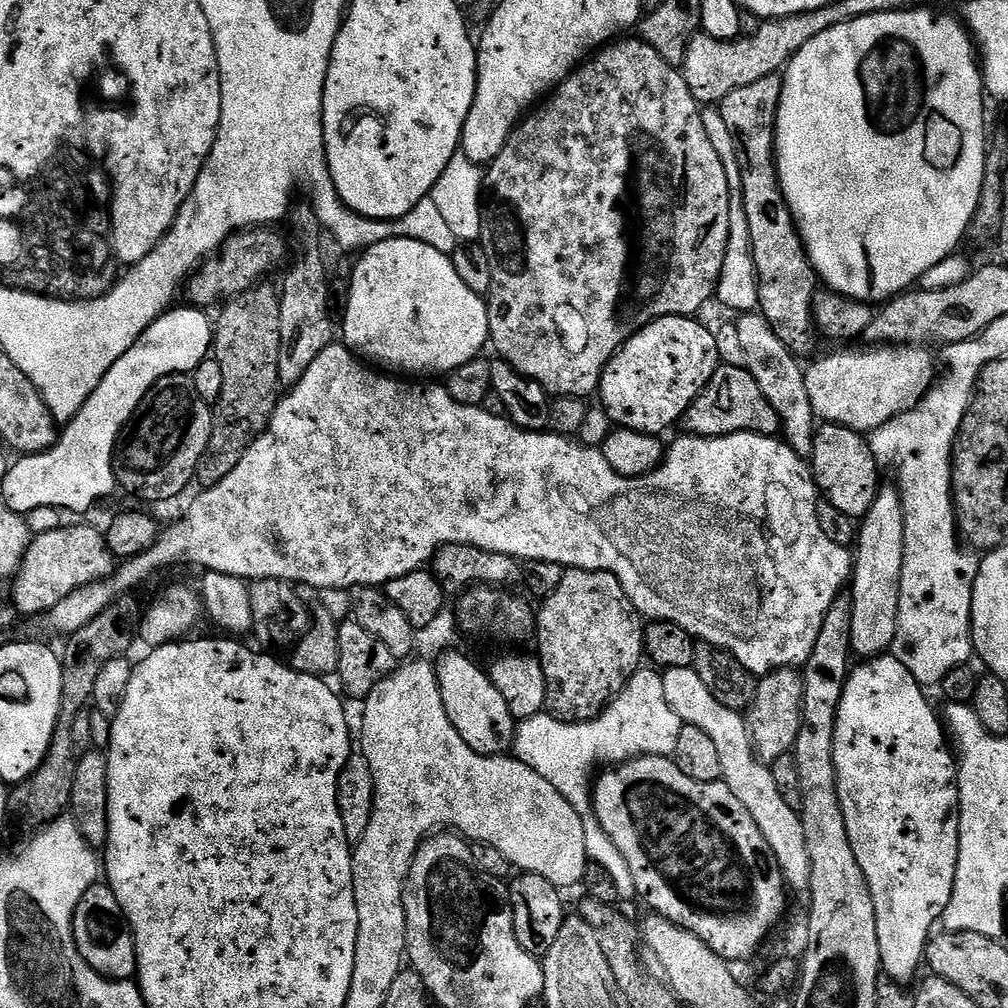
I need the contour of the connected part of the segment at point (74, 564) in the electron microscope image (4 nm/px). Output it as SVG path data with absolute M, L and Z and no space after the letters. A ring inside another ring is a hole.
M72 524L50 530L46 534L35 534L29 539L28 549L20 570L11 585L11 607L21 617L43 617L51 608L58 606L62 598L70 598L74 590L90 586L96 580L107 580L118 567L117 557L108 548L105 533L88 524Z

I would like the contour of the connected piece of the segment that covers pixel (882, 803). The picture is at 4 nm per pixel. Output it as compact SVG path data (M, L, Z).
M892 654L868 658L858 664L848 673L834 730L838 798L842 802L846 834L850 834L854 858L858 858L862 874L866 874L868 889L874 898L883 975L896 982L908 982L904 980L910 979L925 963L924 949L928 946L931 928L935 924L937 927L954 890L960 841L954 819L960 802L958 768L941 717L928 705L925 689L906 666Z

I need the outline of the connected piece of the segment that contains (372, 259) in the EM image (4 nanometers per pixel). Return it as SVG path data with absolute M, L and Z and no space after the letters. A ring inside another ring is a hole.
M398 236L395 240L378 242L373 248L365 248L357 260L360 261L357 262L352 276L350 275L348 285L348 309L342 321L342 327L344 327L342 340L361 361L367 362L385 373L395 374L400 378L436 378L439 377L436 376L439 372L441 374L453 372L458 366L477 359L483 353L480 351L483 350L484 344L486 348L489 343L488 305L485 297L474 294L474 290L470 290L470 286L466 286L466 282L462 282L462 278L458 278L458 270L454 270L451 256L434 250L434 246L426 246L426 242L418 242L417 240Z

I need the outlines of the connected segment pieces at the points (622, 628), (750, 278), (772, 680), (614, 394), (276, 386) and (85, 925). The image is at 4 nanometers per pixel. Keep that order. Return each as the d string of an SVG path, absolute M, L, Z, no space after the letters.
M585 568L565 571L562 582L554 594L543 597L536 614L534 644L540 647L538 659L546 674L546 712L567 724L581 724L599 716L610 701L624 689L628 679L640 671L645 659L645 617L622 590L622 582L613 572L591 572Z
M708 106L702 111L702 126L706 126L706 134L718 158L722 158L722 167L726 170L726 182L730 182L730 242L726 246L726 258L722 262L722 274L716 287L715 299L721 300L735 314L752 314L759 309L758 282L754 270L754 258L750 246L750 226L746 226L746 210L742 206L742 174L738 166L738 152L734 138L730 138L730 130L726 130L726 122L722 119L719 107Z
M779 668L769 676L759 677L754 694L754 702L746 710L748 733L752 736L752 749L765 764L775 765L775 760L787 757L796 745L798 730L802 730L802 694L804 693L804 677L796 668Z
M663 316L657 320L649 322L645 328L641 328L629 338L624 345L620 347L616 357L612 359L606 366L606 370L600 379L600 386L598 389L598 400L605 412L607 412L613 425L621 428L629 428L635 432L651 432L653 434L664 434L664 431L671 426L672 423L683 421L684 411L694 402L694 398L698 398L698 394L702 394L702 390L706 386L706 382L714 374L714 370L720 365L720 358L718 358L718 342L715 336L702 324L699 324L699 319L690 316Z
M261 282L241 296L231 297L223 308L224 313L214 320L214 359L222 366L222 394L214 405L208 449L196 467L196 480L202 482L204 488L213 488L222 482L222 478L242 462L242 454L268 429L282 395L278 378L282 334L277 289Z
M97 882L82 894L78 906L74 910L72 919L72 937L78 946L78 954L86 958L86 962L95 972L102 976L107 976L110 980L132 980L136 975L136 943L132 937L132 931L128 925L128 920L124 916L122 906L114 894L114 890L108 887L107 883Z

